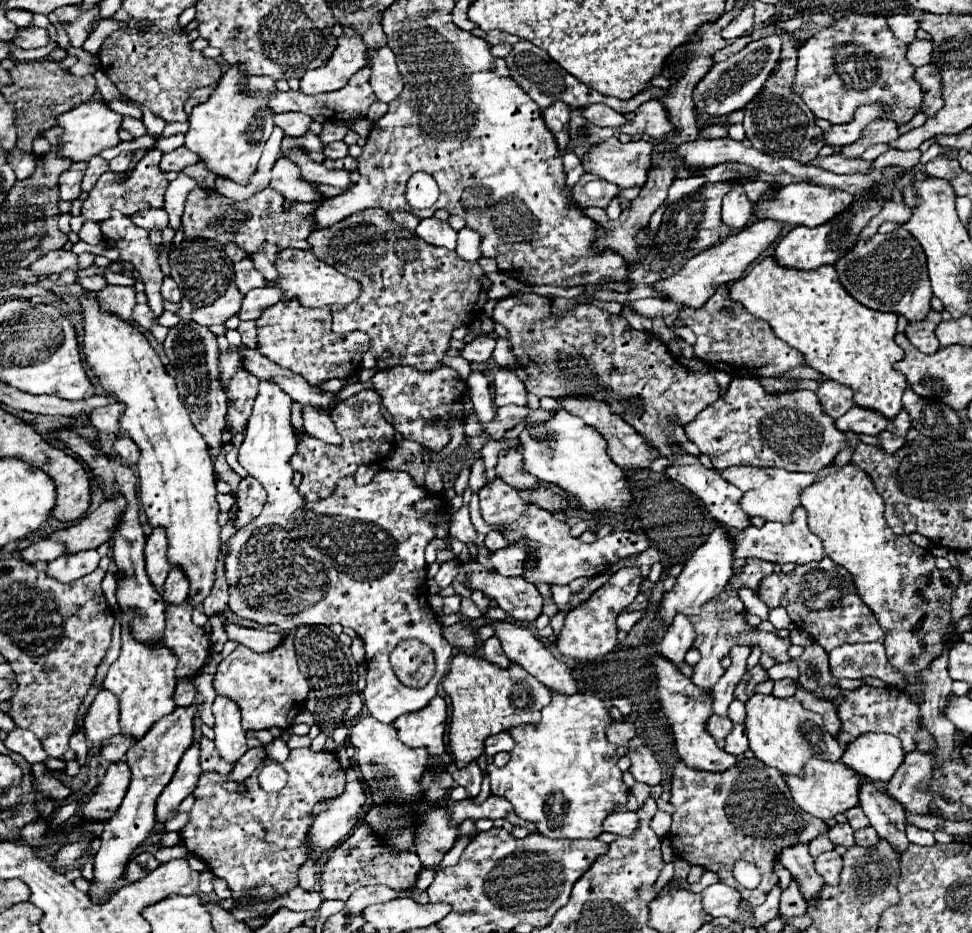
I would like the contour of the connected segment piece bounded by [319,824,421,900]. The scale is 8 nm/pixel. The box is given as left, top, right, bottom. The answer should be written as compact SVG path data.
M361 824L359 828L353 830L353 834L343 844L331 850L327 862L321 866L319 884L321 884L323 898L347 900L353 890L367 884L387 884L395 890L409 890L413 888L419 870L421 870L421 862L413 850L405 850L405 852L385 850L379 844L379 840L373 836L371 828Z

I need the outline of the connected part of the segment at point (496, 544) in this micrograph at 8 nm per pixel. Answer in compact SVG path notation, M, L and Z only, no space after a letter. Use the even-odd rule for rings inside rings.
M491 530L491 532L485 536L483 544L485 544L485 548L487 548L489 552L495 552L495 550L499 550L499 548L505 548L505 546L507 546L507 540L505 540L499 532Z

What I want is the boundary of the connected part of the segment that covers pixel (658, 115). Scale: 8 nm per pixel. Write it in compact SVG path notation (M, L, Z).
M649 100L643 102L635 112L627 114L629 124L619 128L619 132L625 134L647 134L653 140L663 140L669 136L669 132L675 130L675 126L669 120L667 108L663 106L661 100Z

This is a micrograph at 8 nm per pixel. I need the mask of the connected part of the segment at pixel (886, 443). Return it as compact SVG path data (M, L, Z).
M881 432L879 434L879 440L881 440L881 448L889 454L897 452L903 444L905 444L905 438L903 436L897 436L897 434L891 434L891 432Z

